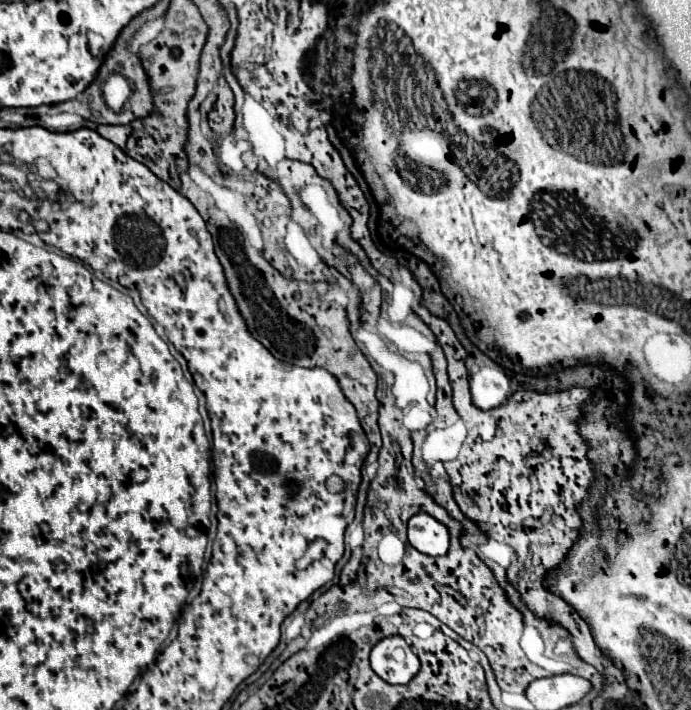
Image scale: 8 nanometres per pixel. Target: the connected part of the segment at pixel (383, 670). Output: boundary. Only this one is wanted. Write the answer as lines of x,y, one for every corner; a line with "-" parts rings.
393,635
373,647
371,669
391,685
405,685
417,675
419,659
403,637

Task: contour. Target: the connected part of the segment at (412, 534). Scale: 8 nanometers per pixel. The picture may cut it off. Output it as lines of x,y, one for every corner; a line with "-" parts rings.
417,513
409,519
409,543
425,555
447,555
449,529
427,513

